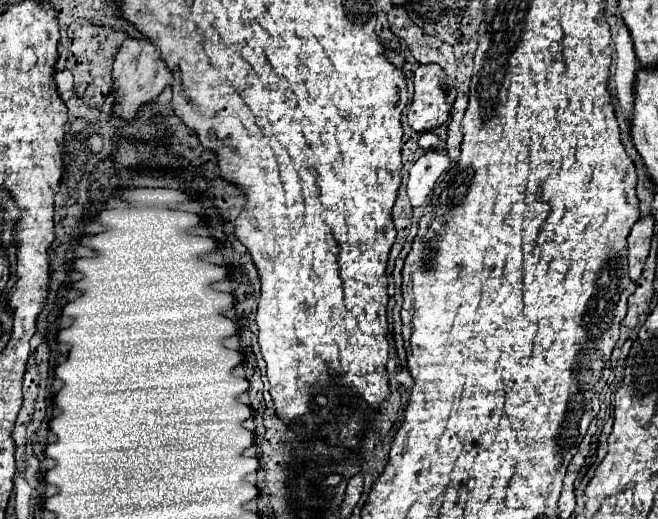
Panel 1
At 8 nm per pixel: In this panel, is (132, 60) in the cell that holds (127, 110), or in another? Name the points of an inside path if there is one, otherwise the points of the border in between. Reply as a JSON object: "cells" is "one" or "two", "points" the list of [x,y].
{"cells":"one","points":[[130,85]]}

